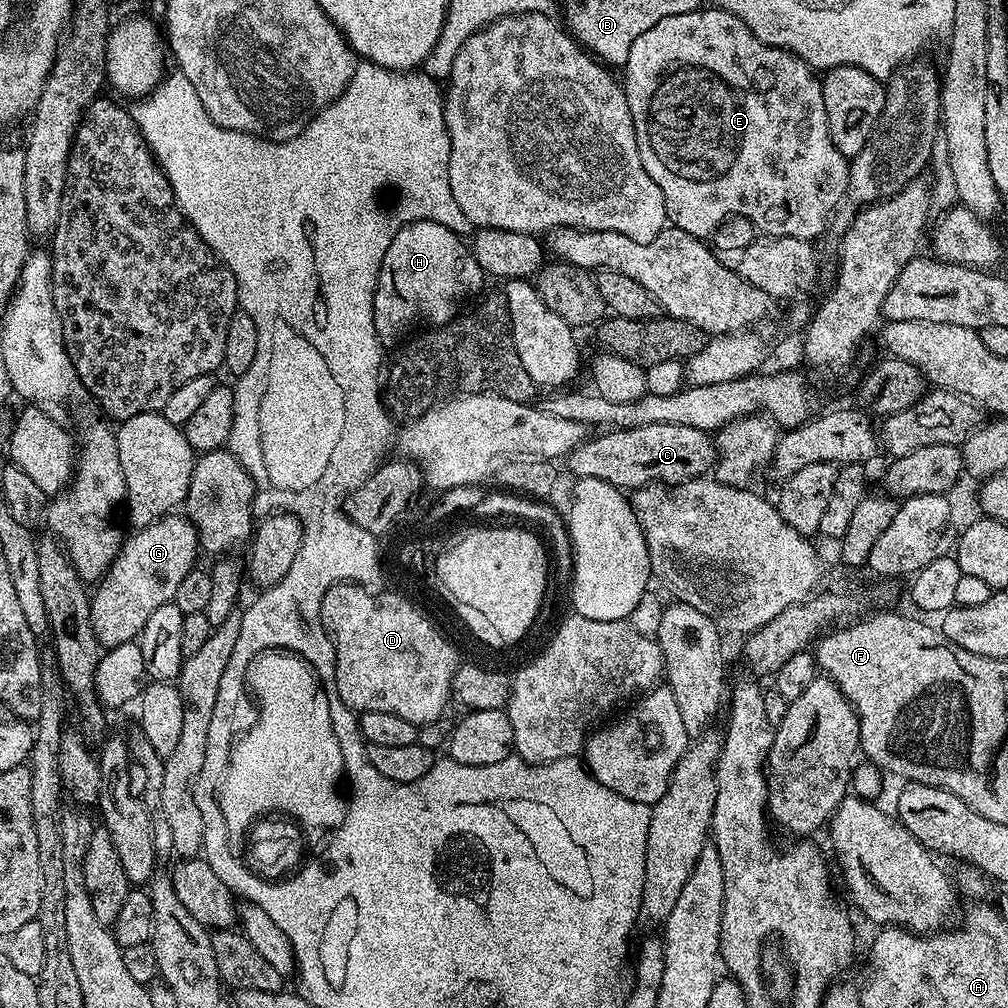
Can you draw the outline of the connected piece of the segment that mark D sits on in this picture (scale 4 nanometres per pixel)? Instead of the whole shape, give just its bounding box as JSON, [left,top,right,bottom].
[320,584,452,726]

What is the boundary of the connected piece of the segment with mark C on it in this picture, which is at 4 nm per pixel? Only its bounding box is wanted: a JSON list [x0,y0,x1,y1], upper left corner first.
[566,424,718,490]

